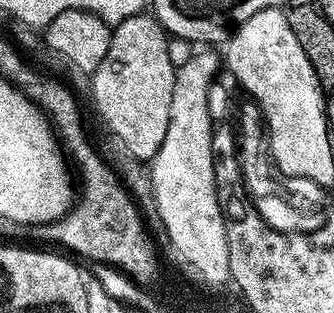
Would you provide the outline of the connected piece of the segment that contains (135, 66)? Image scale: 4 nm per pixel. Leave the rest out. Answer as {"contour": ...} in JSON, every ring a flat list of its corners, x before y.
{"contour":[[132,16,113,28,107,58,91,73,93,104,102,122,125,143,135,159,145,162,152,161,159,150,171,118,171,94,177,73,169,43,170,37,156,16]]}

